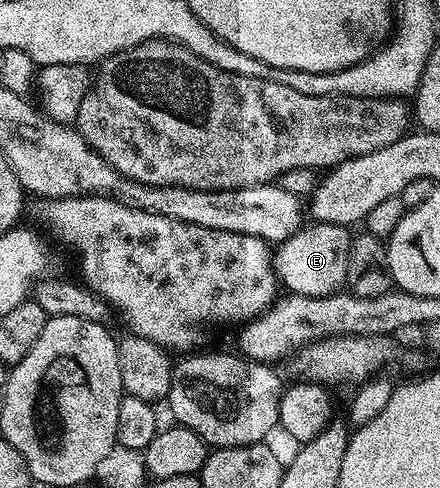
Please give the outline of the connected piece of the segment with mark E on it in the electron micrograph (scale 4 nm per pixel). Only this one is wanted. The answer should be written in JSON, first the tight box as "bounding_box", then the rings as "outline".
{"bounding_box":[274,222,353,297],"outline":[[[313,222],[311,224],[312,227],[309,225],[304,225],[300,228],[299,231],[293,233],[288,240],[284,241],[283,243],[279,244],[275,248],[274,251],[274,266],[276,268],[276,273],[281,284],[284,283],[288,286],[287,290],[291,292],[293,295],[305,295],[306,297],[322,297],[323,295],[335,295],[337,292],[341,290],[348,282],[348,266],[350,265],[350,245],[353,241],[353,236],[351,234],[348,235],[349,228],[347,226],[338,224],[338,223],[318,223]]]}

